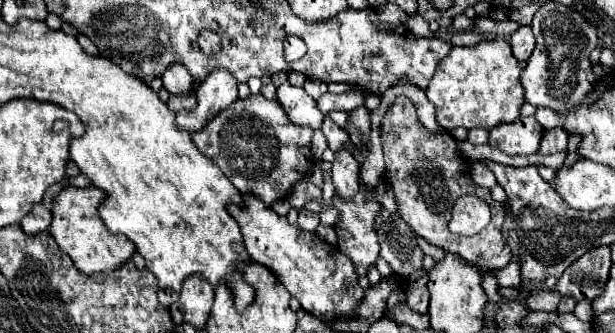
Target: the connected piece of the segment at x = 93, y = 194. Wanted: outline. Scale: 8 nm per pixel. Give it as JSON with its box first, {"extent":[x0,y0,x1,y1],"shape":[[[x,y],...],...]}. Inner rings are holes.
{"extent":[50,187,136,275],"shape":[[[64,187],[56,199],[54,199],[54,209],[52,209],[52,225],[50,225],[50,233],[56,239],[58,247],[70,255],[70,259],[74,261],[74,265],[78,269],[82,269],[86,275],[96,275],[96,273],[110,273],[116,271],[118,267],[122,267],[126,261],[132,259],[132,255],[136,253],[136,245],[126,239],[124,235],[116,235],[110,233],[108,227],[102,223],[102,217],[98,213],[102,201],[106,199],[106,193],[98,187]]]}

